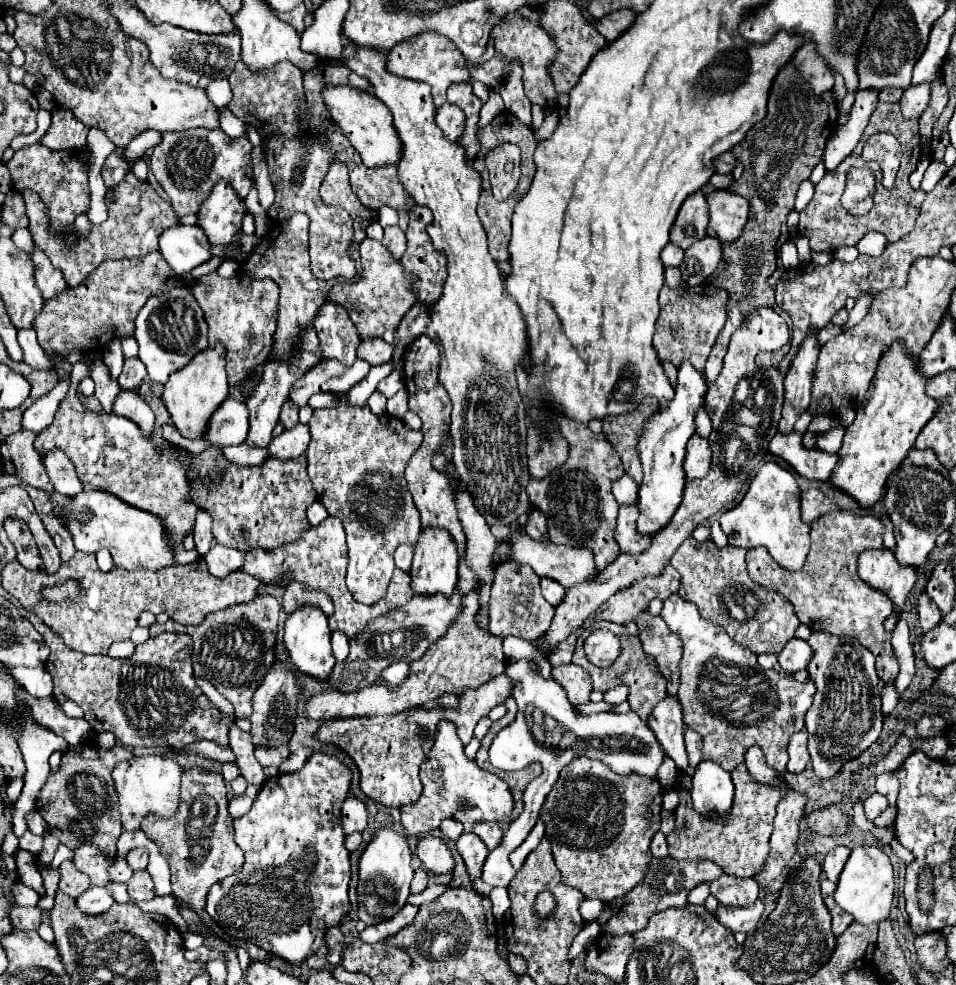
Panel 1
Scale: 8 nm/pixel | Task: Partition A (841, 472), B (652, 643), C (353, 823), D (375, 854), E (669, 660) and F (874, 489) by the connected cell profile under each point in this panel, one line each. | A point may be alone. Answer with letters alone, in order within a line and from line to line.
A F
B E
C
D

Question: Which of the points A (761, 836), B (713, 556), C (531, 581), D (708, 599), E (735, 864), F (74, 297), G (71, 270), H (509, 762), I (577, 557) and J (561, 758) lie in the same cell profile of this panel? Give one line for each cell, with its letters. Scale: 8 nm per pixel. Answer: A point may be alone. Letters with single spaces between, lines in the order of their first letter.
A E
B D
C
F
G
H J
I

